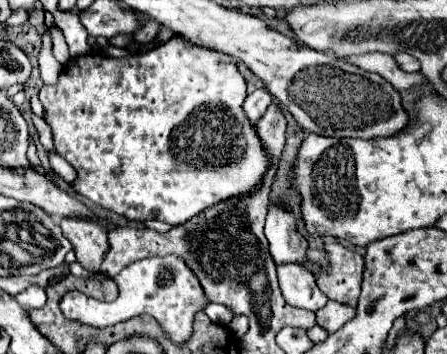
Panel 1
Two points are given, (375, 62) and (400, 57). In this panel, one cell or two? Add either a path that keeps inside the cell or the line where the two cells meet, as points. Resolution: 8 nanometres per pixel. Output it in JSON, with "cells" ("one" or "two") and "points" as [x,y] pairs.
{"cells":"two","points":[[393,55],[395,62],[397,62],[401,70],[404,70],[408,73],[420,73]]}

